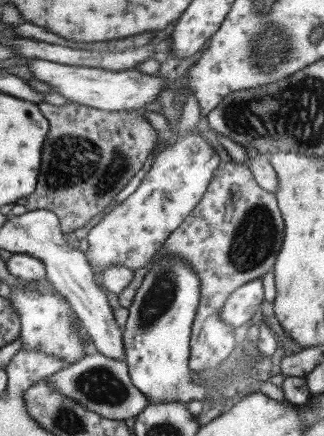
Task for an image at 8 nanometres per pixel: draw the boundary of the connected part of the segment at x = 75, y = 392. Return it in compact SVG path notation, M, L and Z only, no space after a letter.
M91 351L82 360L68 365L56 374L49 375L47 382L62 395L76 400L84 408L100 413L112 420L135 418L150 404L149 398L133 384L127 359L116 360L99 351Z

